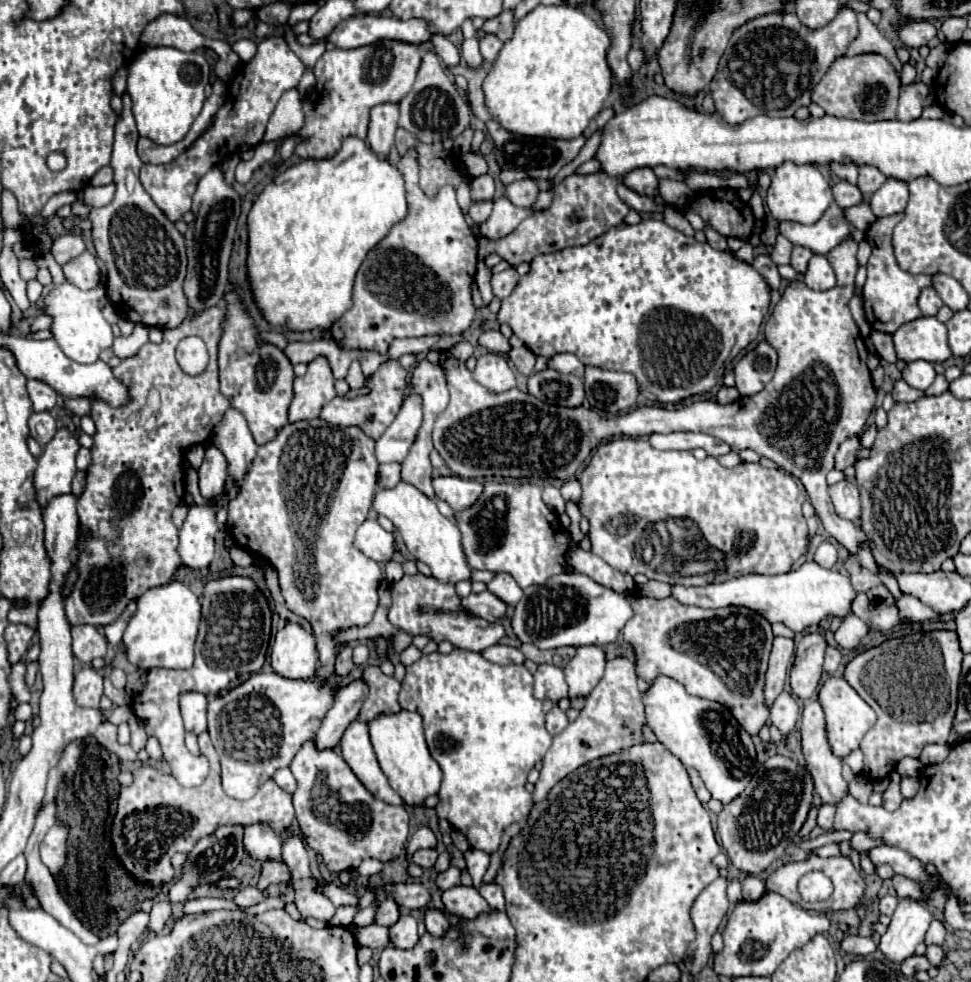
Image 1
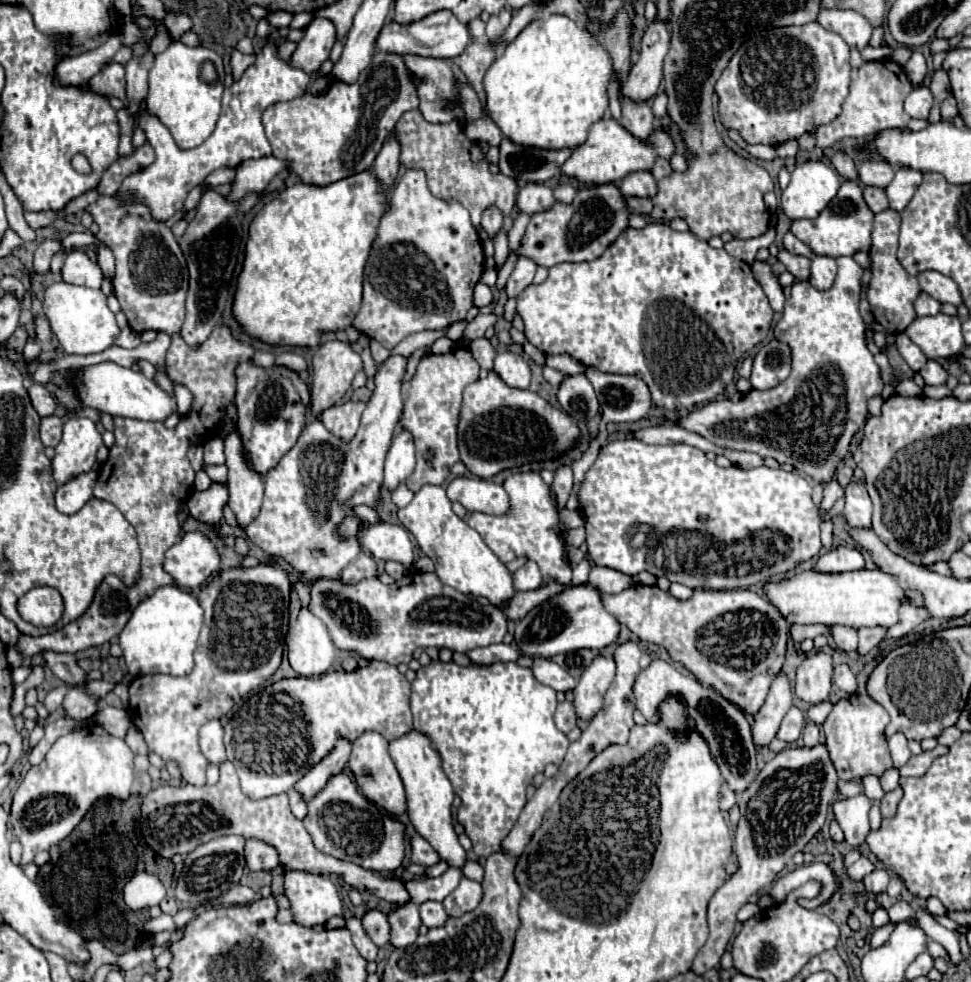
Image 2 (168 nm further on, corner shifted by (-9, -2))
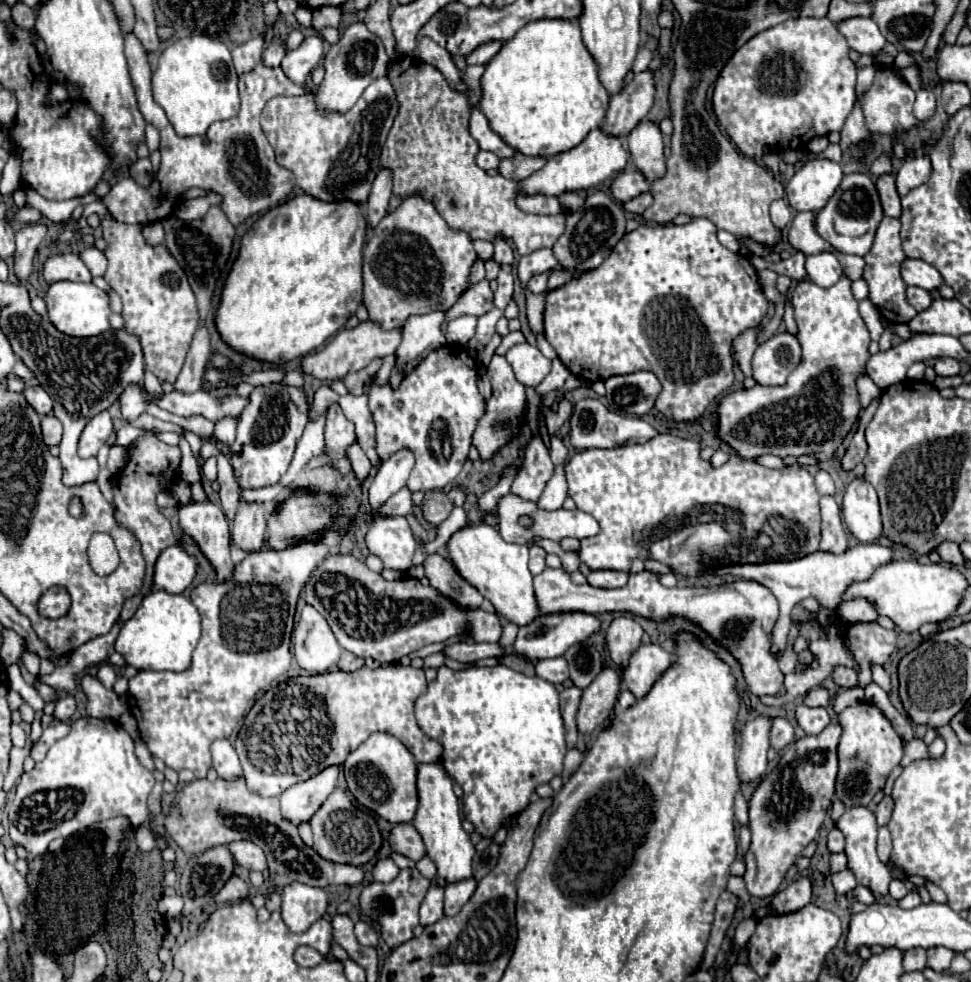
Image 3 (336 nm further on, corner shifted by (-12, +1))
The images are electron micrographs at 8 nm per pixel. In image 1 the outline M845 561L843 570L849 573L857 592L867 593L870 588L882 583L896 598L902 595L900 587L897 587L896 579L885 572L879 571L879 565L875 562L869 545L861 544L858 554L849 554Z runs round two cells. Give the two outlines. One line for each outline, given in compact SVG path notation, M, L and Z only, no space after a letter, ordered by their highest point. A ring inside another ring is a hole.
M861 544L860 550L857 554L860 565L867 568L868 571L877 574L879 572L879 565L875 562L874 556L872 555L871 548L869 545Z
M849 554L849 557L845 560L843 570L849 573L852 584L855 585L855 589L859 593L867 593L870 588L877 586L877 584L885 584L896 598L902 595L900 587L897 587L896 579L890 577L889 574L879 571L877 574L870 572L867 568L860 565L857 555Z

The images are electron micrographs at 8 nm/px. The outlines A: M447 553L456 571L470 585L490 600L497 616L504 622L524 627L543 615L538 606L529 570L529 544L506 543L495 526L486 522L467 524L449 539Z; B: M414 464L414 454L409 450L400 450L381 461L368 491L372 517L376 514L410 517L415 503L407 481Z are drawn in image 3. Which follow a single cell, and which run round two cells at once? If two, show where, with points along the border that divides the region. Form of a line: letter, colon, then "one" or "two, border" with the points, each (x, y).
A: one
B: two, border (406, 486), (402, 486), (381, 506), (372, 510)

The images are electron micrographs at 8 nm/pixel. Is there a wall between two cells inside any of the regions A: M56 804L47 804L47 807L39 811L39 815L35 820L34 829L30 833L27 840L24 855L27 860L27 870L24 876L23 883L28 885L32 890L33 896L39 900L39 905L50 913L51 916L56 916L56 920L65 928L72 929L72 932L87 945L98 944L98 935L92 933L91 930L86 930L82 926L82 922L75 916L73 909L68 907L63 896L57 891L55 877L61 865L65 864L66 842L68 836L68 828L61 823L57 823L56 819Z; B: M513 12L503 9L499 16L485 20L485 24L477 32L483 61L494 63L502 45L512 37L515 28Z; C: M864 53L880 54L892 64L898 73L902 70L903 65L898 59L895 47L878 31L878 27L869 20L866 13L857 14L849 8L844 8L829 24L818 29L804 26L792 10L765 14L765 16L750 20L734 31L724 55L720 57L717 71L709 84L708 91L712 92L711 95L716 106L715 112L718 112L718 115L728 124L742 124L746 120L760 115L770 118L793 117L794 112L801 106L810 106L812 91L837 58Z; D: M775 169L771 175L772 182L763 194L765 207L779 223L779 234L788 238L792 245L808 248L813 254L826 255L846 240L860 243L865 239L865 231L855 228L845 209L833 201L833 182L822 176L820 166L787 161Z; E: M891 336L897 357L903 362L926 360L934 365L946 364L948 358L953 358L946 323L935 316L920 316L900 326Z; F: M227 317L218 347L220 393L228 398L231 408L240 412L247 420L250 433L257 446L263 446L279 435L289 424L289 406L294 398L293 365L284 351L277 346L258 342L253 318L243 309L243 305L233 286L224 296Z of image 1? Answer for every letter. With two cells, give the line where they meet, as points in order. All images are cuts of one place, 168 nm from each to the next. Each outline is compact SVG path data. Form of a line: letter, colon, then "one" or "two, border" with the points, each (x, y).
A: two, border (56, 823), (44, 834), (38, 846), (41, 861), (54, 877)
B: two, border (479, 37), (485, 32), (490, 32), (495, 33), (505, 42)
C: two, border (858, 14), (858, 32), (847, 46), (845, 54)
D: two, border (832, 200), (823, 211), (823, 214), (812, 223), (806, 224), (791, 220), (778, 222)
E: one
F: one

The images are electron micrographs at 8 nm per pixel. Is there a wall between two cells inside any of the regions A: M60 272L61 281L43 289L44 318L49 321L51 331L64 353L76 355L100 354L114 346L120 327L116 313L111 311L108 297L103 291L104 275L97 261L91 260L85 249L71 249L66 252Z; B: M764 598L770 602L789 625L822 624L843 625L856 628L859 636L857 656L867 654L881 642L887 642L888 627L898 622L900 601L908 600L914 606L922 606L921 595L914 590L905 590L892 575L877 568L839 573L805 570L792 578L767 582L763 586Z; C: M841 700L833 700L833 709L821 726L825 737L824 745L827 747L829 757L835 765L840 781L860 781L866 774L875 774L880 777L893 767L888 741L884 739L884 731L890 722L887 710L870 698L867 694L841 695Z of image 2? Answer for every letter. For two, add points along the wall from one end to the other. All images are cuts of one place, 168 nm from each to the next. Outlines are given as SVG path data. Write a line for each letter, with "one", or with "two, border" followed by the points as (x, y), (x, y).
A: two, border (61, 280), (82, 285), (102, 289)
B: two, border (887, 627), (884, 625), (873, 625), (857, 629)
C: one

